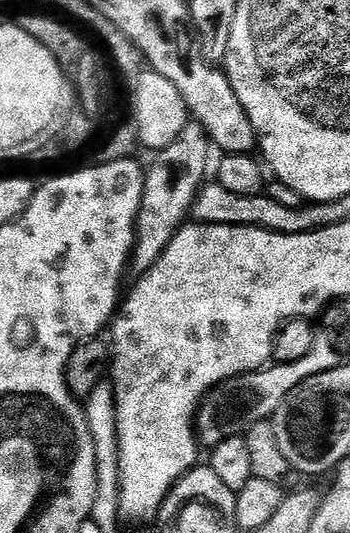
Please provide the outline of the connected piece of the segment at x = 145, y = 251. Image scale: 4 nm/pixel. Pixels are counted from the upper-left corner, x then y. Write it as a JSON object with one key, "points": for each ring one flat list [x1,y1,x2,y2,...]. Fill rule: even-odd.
{"points":[[191,122,186,129,167,148,161,149,154,160,154,165,146,172,144,198,140,202,140,214,136,222,136,238,134,239,134,255,130,258,129,271,135,277,143,276,168,250,172,238,179,228,187,223,194,207,194,199,202,185,207,183,206,171,211,171,210,152,212,145,201,124]]}

